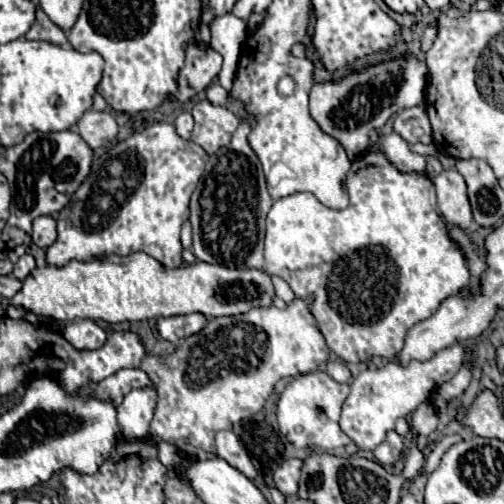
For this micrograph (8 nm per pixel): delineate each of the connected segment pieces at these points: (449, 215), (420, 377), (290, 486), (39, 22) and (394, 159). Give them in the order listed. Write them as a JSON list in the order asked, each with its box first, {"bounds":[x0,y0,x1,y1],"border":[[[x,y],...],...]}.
[{"bounds":[434,168,472,228],"border":[[[456,168],[444,170],[434,178],[438,194],[438,212],[448,224],[458,224],[460,228],[470,228],[472,210],[468,202],[468,186]]]},{"bounds":[340,342,466,450],"border":[[[456,342],[440,350],[432,360],[426,362],[414,360],[406,368],[398,362],[390,362],[384,368],[360,372],[350,382],[350,394],[342,406],[340,428],[360,446],[360,450],[374,450],[386,438],[386,434],[394,430],[394,424],[400,416],[408,416],[410,412],[414,412],[428,398],[430,390],[448,382],[464,362],[466,346],[462,342]]]},{"bounds":[274,458,304,496],"border":[[[290,458],[286,462],[282,462],[276,472],[274,472],[274,482],[278,486],[278,490],[284,496],[292,496],[298,492],[298,484],[300,484],[300,468],[304,466],[304,460],[300,458]]]},{"bounds":[26,6,66,44],"border":[[[36,6],[36,20],[32,24],[32,28],[26,32],[28,40],[46,40],[52,44],[64,44],[66,42],[66,34],[40,10],[40,6]]]},{"bounds":[378,132,426,174],"border":[[[396,132],[380,134],[378,136],[378,148],[384,152],[388,162],[400,170],[400,172],[416,172],[426,174],[426,160],[424,156],[410,150],[408,142],[402,140]]]}]

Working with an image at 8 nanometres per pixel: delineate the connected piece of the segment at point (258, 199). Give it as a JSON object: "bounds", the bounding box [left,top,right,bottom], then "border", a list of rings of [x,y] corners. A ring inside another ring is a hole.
{"bounds":[190,118,272,268],"border":[[[244,118],[238,130],[232,136],[230,148],[220,148],[216,156],[210,156],[206,162],[204,176],[200,178],[192,200],[190,200],[190,222],[194,228],[192,252],[198,260],[208,264],[220,264],[228,268],[264,268],[264,218],[272,206],[272,198],[266,190],[264,172],[260,168],[260,160],[248,144],[248,132],[252,130],[252,122]]]}

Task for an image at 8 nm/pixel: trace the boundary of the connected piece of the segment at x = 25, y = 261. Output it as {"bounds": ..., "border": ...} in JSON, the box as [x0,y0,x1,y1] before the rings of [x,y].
{"bounds":[12,254,34,280],"border":[[[24,254],[16,264],[14,264],[14,272],[12,272],[12,276],[16,278],[16,280],[24,280],[28,274],[30,274],[30,270],[34,270],[34,258],[30,256],[30,254]]]}

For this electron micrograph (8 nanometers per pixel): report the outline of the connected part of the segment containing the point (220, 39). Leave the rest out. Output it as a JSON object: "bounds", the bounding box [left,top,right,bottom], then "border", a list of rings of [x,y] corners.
{"bounds":[210,14,246,92],"border":[[[232,14],[216,16],[216,20],[210,22],[210,32],[212,32],[212,44],[210,46],[216,52],[220,52],[224,58],[222,70],[218,74],[218,82],[228,92],[232,92],[232,80],[236,76],[242,44],[246,38],[246,22],[232,16]]]}

